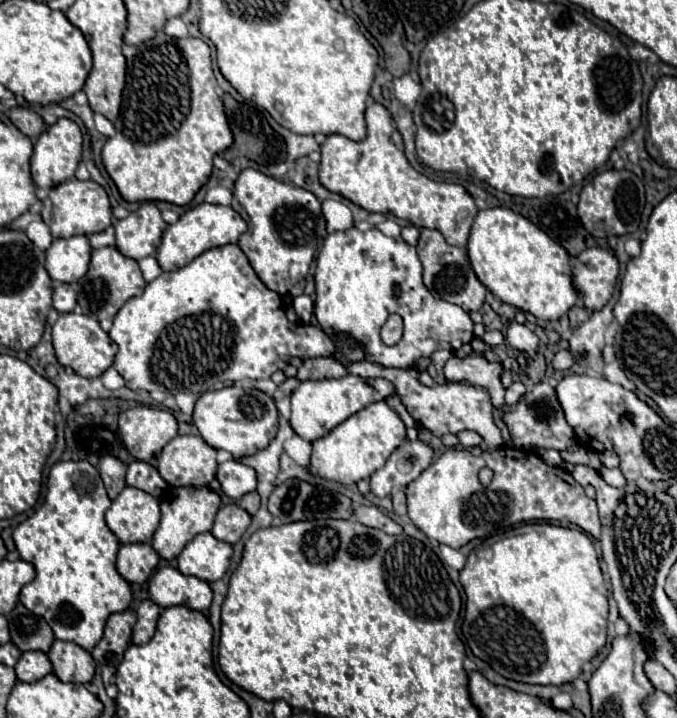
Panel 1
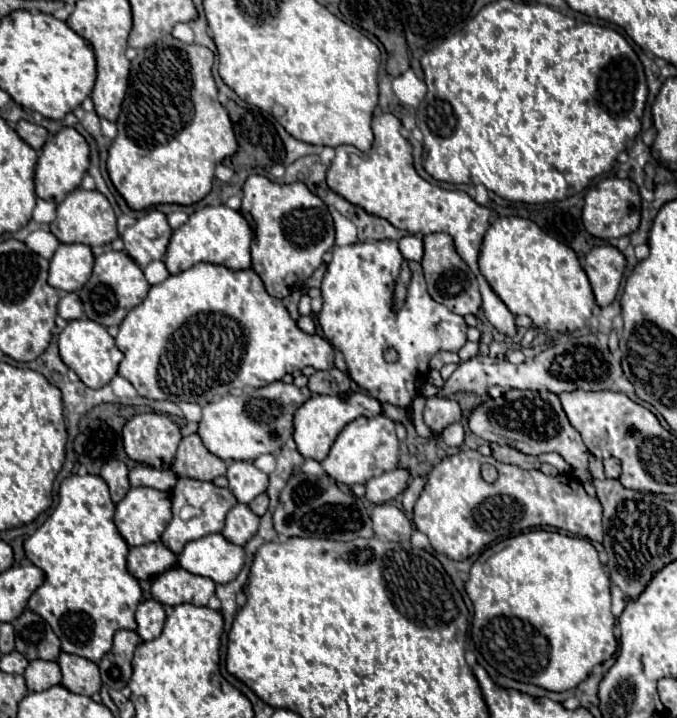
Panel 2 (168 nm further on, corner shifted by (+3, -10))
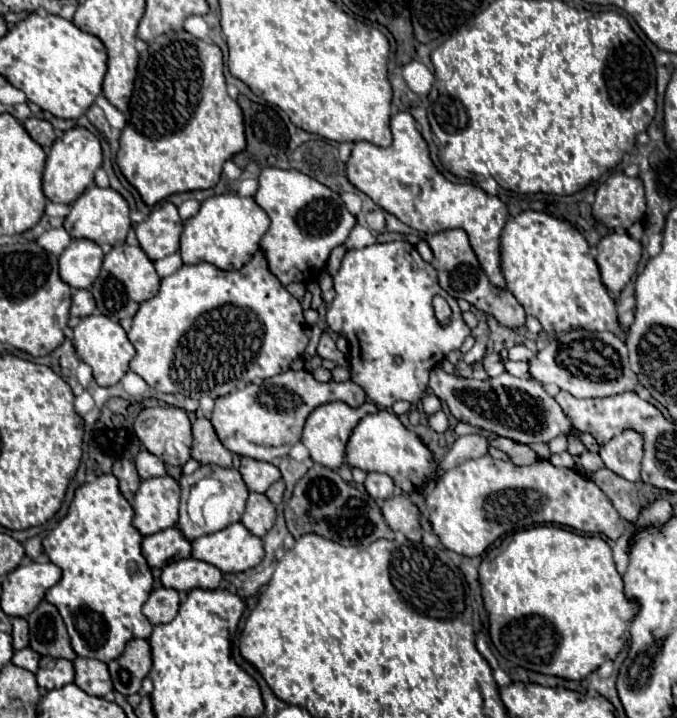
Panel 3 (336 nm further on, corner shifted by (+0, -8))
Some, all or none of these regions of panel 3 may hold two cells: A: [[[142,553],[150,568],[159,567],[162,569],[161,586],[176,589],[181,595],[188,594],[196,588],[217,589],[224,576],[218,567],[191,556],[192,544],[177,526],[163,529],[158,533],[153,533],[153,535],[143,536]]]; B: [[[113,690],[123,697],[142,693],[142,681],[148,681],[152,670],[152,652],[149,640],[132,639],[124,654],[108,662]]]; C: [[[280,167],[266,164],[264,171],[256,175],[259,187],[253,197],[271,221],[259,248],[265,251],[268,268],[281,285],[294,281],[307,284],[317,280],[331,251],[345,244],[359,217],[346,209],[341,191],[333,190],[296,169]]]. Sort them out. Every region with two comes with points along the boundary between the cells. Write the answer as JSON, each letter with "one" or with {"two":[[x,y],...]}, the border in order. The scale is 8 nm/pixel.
{"A":{"two":[[191,556],[173,560],[162,569]]},"B":"one","C":"one"}

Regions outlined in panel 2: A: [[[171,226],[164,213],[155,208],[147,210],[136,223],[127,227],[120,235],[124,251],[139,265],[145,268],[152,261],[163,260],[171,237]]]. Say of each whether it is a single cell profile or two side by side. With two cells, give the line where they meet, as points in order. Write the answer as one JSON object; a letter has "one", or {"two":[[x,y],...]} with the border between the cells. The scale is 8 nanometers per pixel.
{"A":"one"}

